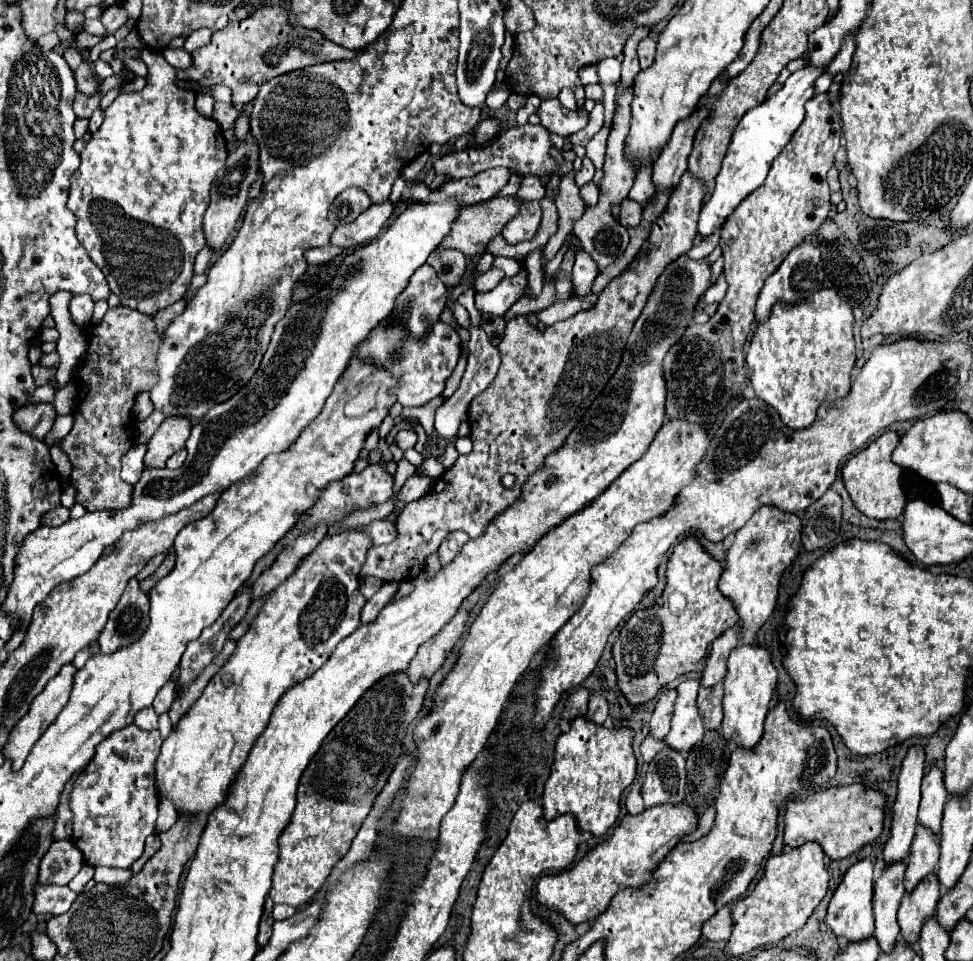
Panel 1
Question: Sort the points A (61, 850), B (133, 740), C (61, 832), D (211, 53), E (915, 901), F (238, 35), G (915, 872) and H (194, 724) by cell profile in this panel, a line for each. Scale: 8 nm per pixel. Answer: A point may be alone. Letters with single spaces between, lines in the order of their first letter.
A
B
C
D F
E
G
H

